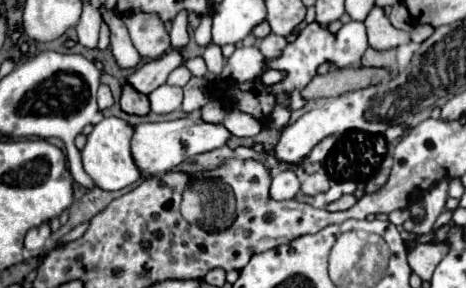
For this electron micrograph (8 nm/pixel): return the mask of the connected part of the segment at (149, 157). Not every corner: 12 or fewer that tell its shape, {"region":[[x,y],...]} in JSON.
{"region":[[198,115],[134,125],[142,177],[218,149],[230,133]]}

